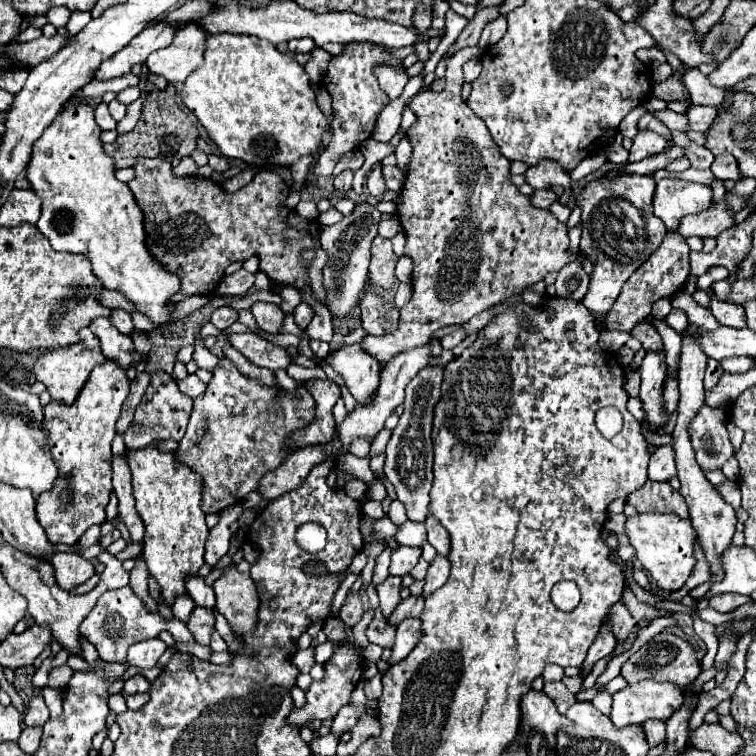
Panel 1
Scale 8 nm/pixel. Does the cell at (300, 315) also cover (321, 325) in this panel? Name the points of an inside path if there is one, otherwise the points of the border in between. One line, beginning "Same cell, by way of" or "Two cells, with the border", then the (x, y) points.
Two cells, with the border (302, 302), (310, 303), (310, 306), (313, 306), (314, 310), (316, 311), (314, 319), (311, 321), (311, 323), (309, 323), (309, 326), (304, 330)

